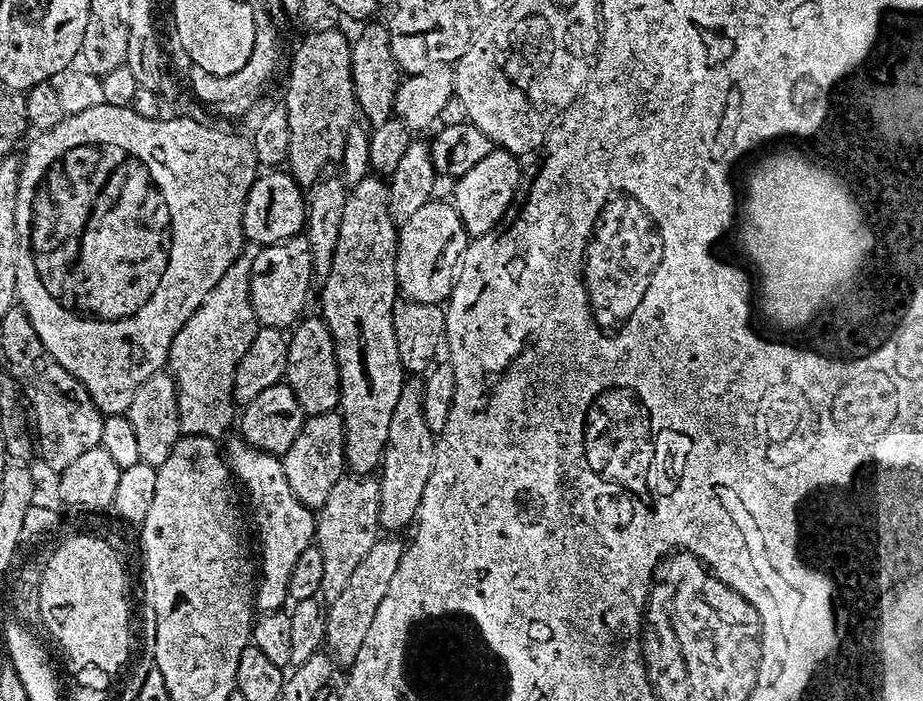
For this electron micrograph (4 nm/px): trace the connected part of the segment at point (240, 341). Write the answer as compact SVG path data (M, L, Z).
M252 242L241 243L238 254L234 258L234 262L230 262L230 266L226 266L226 274L222 274L222 278L218 278L218 286L214 286L214 290L210 290L210 294L202 302L202 306L198 306L198 310L194 310L194 314L182 326L182 330L178 330L178 334L172 339L172 357L168 360L166 369L167 381L172 384L176 394L176 417L180 423L180 430L184 436L218 436L221 438L229 437L229 433L235 433L238 428L238 409L234 406L234 402L230 398L230 378L234 378L234 366L238 366L238 362L242 358L242 354L246 354L246 350L250 346L250 342L254 342L258 331L258 325L252 307L248 301L248 279L250 278L250 262L254 262L254 254L257 245Z

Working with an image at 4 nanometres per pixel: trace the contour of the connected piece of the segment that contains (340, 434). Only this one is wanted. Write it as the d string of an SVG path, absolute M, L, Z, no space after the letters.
M333 414L304 420L298 430L298 438L290 442L290 450L280 457L278 471L286 482L286 488L293 501L306 514L321 512L330 502L330 494L341 487L344 472L344 423L339 415Z

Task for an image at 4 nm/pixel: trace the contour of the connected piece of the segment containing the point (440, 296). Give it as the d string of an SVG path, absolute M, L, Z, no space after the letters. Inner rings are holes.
M447 203L428 204L399 233L396 242L396 283L407 303L431 308L443 305L452 295L458 265L466 247L466 229L456 209Z

